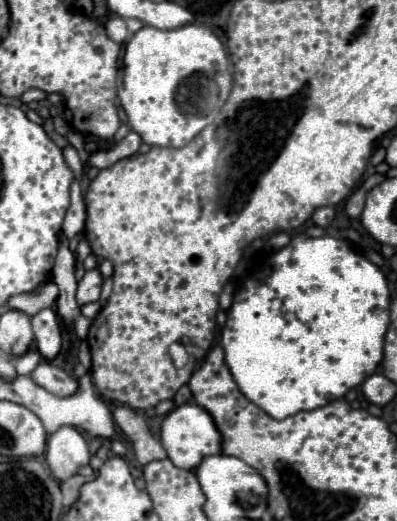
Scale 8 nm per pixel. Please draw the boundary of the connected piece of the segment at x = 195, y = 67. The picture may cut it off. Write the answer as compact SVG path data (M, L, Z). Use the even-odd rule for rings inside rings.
M184 24L174 30L158 30L142 26L126 44L122 70L118 78L118 98L128 116L128 124L150 146L186 146L202 128L214 122L232 88L232 74L228 72L228 54L216 34L202 24Z

